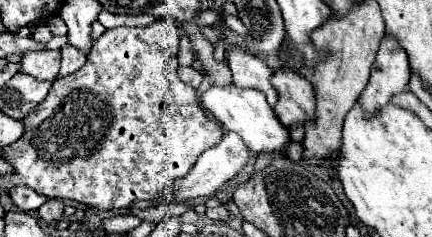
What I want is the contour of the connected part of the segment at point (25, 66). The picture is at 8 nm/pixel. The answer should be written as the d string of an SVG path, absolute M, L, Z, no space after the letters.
M43 51L43 53L27 53L21 59L21 73L29 73L31 77L43 81L55 81L59 75L61 53L59 51Z

